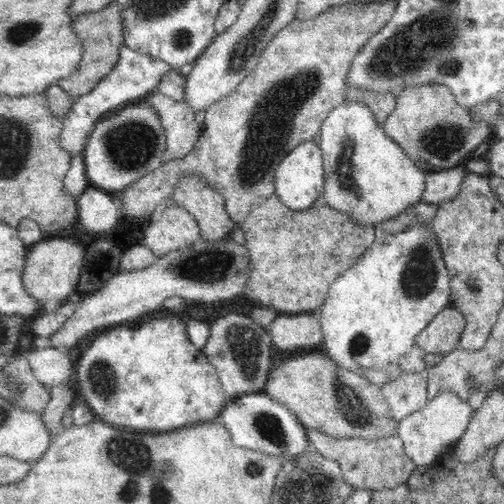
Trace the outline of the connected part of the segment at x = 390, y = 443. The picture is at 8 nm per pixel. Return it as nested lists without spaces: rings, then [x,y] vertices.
[[[306,429],[306,437],[310,446],[324,458],[334,460],[341,466],[344,480],[354,489],[391,489],[407,483],[417,465],[405,453],[403,440],[398,429],[388,438],[366,440],[365,438],[338,438],[322,433],[316,429]]]

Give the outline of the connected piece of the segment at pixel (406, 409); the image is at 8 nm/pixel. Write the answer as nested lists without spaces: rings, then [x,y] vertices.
[[[428,371],[402,372],[396,380],[384,384],[380,391],[390,405],[390,417],[400,422],[427,403]]]

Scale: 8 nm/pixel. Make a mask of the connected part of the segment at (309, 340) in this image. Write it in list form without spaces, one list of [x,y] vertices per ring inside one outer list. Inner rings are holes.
[[[281,313],[267,328],[271,341],[285,356],[322,344],[321,323],[316,313]]]

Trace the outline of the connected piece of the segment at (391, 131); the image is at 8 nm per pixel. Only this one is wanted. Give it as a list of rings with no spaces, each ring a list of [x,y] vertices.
[[[416,84],[406,90],[402,90],[397,96],[396,108],[390,116],[386,117],[383,124],[386,136],[399,144],[404,152],[417,164],[418,168],[428,173],[446,170],[462,165],[462,158],[476,150],[484,140],[488,140],[494,134],[494,125],[483,120],[478,122],[472,118],[466,106],[460,106],[450,89],[439,84]]]

